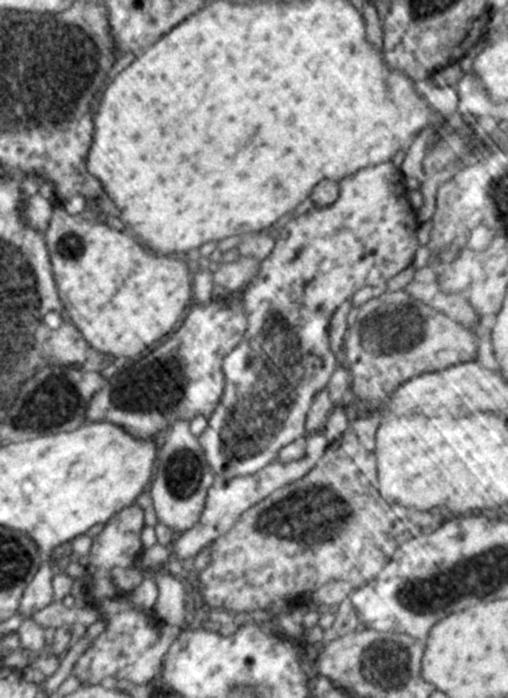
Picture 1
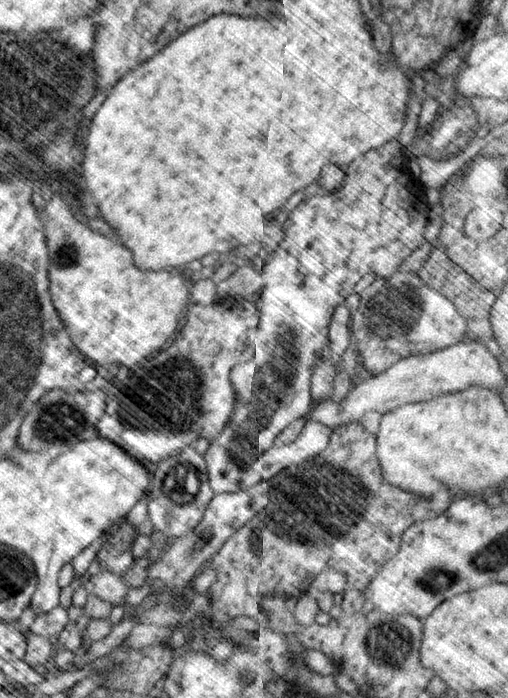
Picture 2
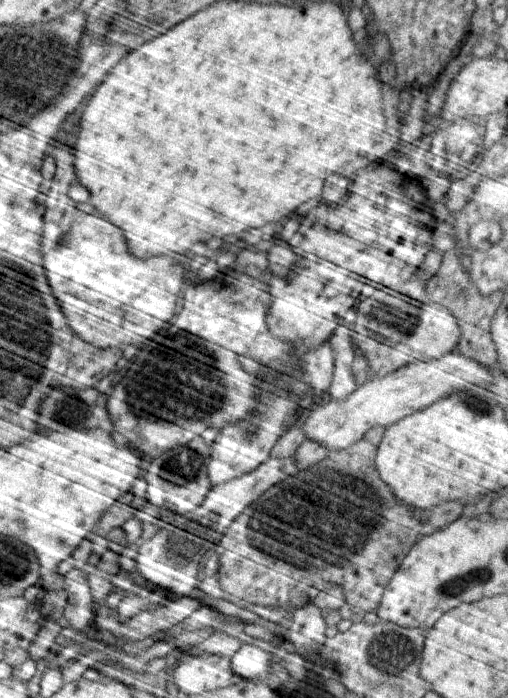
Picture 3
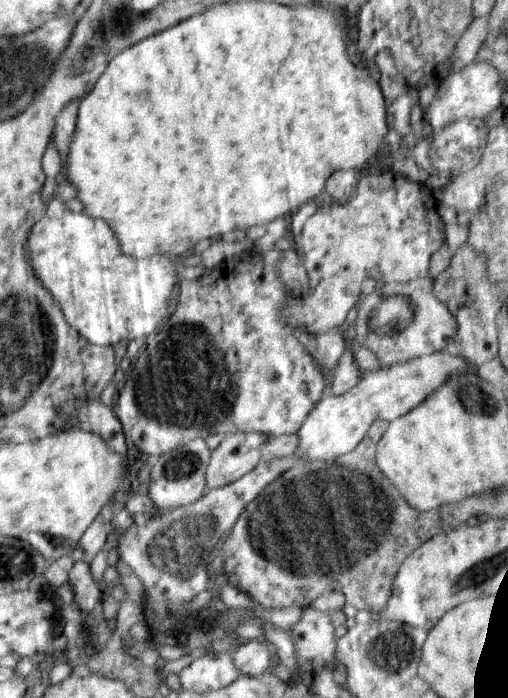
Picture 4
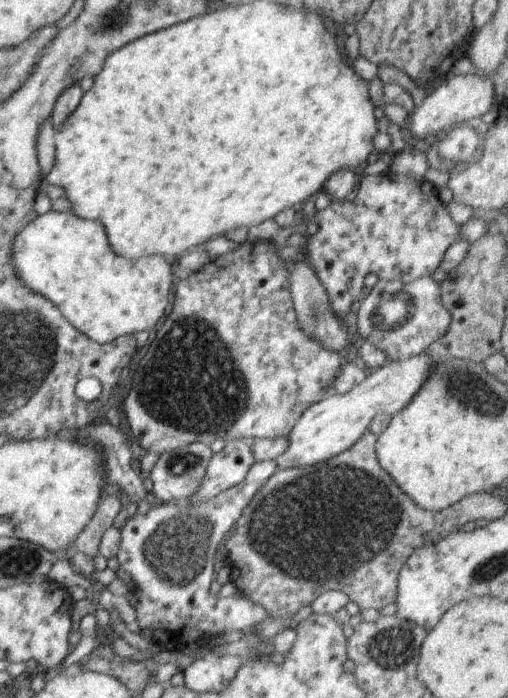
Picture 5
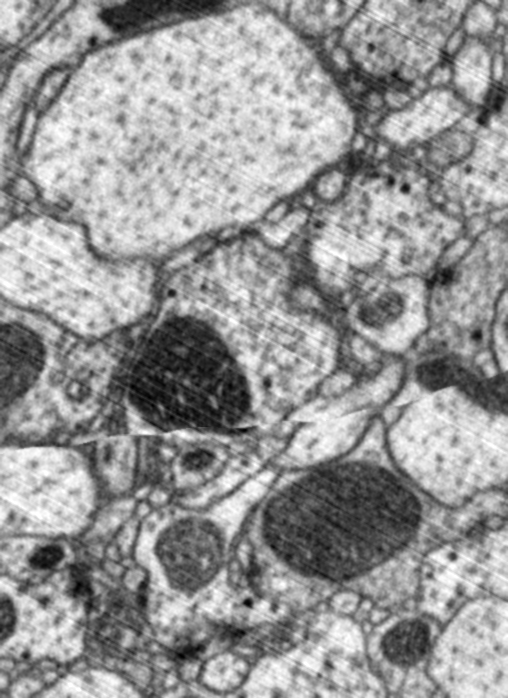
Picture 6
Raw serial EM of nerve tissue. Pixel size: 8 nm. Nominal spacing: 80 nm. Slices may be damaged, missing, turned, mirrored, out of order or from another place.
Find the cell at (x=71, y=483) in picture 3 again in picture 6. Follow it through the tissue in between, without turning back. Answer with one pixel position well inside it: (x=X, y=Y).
(x=38, y=487)

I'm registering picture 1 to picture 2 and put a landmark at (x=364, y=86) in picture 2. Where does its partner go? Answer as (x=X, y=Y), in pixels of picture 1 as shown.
(x=363, y=100)

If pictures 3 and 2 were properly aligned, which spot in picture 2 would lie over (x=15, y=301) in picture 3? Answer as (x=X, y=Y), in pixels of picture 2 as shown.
(x=14, y=315)

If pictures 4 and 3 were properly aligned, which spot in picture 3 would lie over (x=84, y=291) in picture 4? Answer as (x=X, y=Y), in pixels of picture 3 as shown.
(x=84, y=291)

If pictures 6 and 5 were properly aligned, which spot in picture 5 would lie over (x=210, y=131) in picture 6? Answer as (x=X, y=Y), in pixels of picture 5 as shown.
(x=223, y=129)

